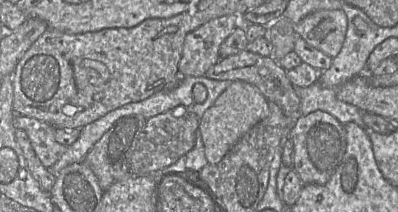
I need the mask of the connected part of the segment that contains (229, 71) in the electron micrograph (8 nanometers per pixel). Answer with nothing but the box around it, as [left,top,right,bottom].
[205,49,301,128]

